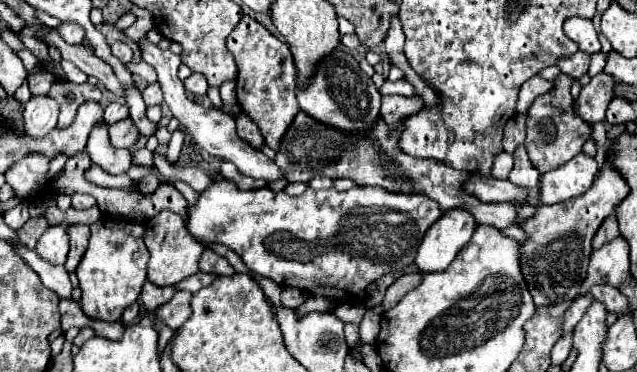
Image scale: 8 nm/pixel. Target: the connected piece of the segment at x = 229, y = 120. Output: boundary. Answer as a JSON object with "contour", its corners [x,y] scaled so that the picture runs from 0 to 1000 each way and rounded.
{"contour":[[[220,105],[220,121],[226,121],[226,142],[223,142],[223,159],[229,169],[235,169],[245,196],[248,196],[248,218],[254,228],[254,245],[257,245],[257,272],[264,277],[270,309],[283,325],[283,336],[292,341],[292,358],[305,374],[305,384],[311,395],[317,395],[320,406],[327,406],[330,417],[339,417],[345,427],[355,427],[355,433],[364,433],[377,465],[389,470],[389,476],[402,476],[402,481],[418,481],[418,487],[433,487],[440,476],[446,476],[433,438],[427,438],[427,427],[421,427],[411,406],[399,401],[399,395],[389,395],[389,384],[383,384],[374,358],[370,358],[370,336],[367,336],[367,315],[361,309],[352,309],[345,304],[342,293],[323,293],[311,277],[305,277],[301,266],[292,261],[289,250],[289,228],[286,218],[279,212],[279,180],[283,180],[283,148],[270,142],[267,132],[251,132],[248,121],[239,121],[239,116],[229,116],[226,105]]]}

